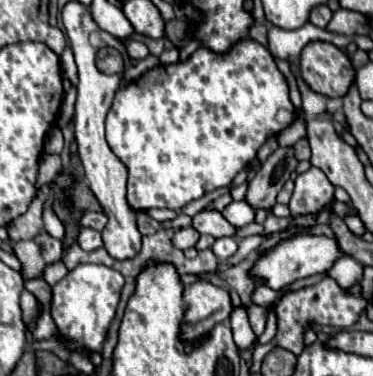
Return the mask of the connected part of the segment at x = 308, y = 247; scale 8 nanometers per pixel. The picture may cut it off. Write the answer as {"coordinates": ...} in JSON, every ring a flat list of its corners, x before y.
{"coordinates":[[301,235,297,239,287,239,283,243,279,243,279,247,273,247,269,251,265,251,259,261,253,267,253,275,263,279,267,283,267,287,271,287,273,291,281,291,287,285,291,285,293,281,311,277,311,275,321,275,327,273,337,259,345,257,345,253,339,247,339,241,335,237,325,237,325,235]]}

